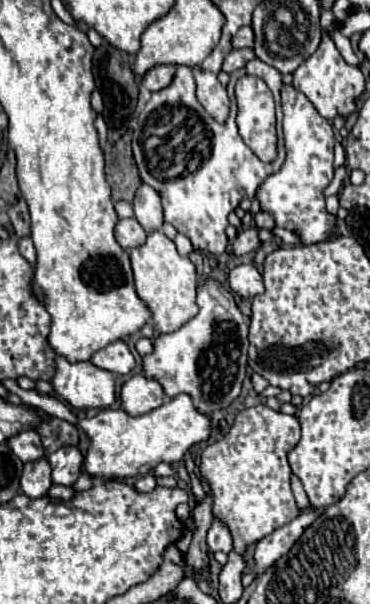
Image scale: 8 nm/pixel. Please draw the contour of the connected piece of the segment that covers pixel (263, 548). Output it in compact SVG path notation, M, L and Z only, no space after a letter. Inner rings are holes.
M310 510L310 512L302 512L296 520L288 522L286 526L278 528L276 532L272 532L270 536L262 538L258 544L256 544L256 550L254 550L254 568L250 574L244 576L242 584L244 586L250 586L250 582L254 578L258 578L266 568L270 568L280 556L284 556L292 544L300 538L300 534L314 522L316 514Z

